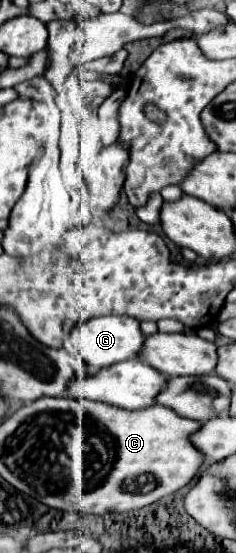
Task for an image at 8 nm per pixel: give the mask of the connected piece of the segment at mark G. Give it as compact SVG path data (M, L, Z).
M107 315L107 317L95 317L85 323L79 323L71 333L71 343L79 351L81 359L89 365L89 369L99 371L109 365L137 357L145 345L145 333L141 331L139 321L133 317Z

